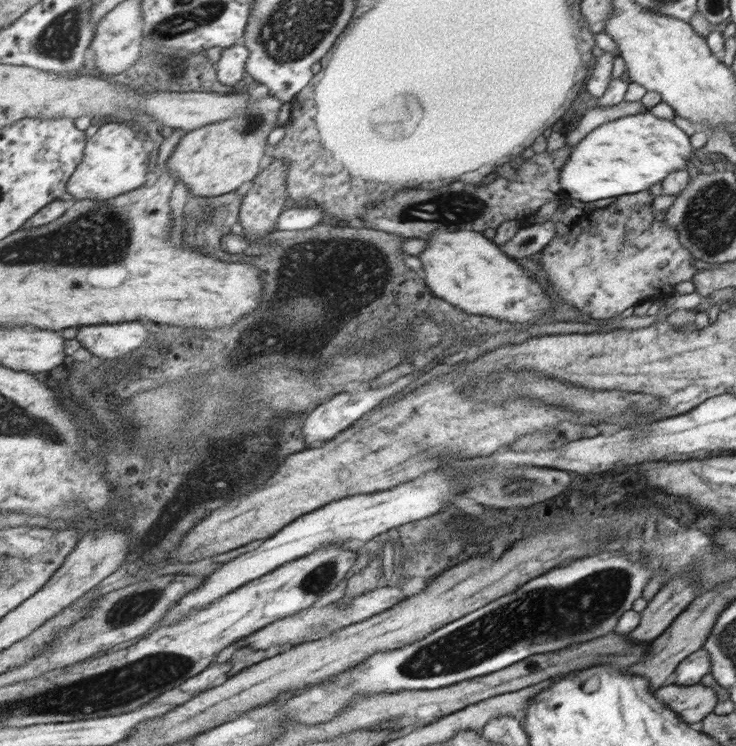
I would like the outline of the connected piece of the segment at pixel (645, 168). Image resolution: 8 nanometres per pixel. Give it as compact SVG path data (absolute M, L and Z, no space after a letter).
M649 112L636 113L603 123L589 132L558 172L565 197L583 203L647 190L669 174L681 171L691 158L689 136L673 122Z

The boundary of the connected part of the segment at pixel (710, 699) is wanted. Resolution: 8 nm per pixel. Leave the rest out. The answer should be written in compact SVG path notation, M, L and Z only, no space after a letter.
M701 683L689 686L671 684L659 687L655 695L664 701L681 720L689 724L709 716L716 703L713 689Z

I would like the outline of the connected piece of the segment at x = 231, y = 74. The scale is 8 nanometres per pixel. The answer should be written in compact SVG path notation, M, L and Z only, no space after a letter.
M243 43L224 49L215 65L219 82L231 87L241 82L247 71L249 55L251 52Z

